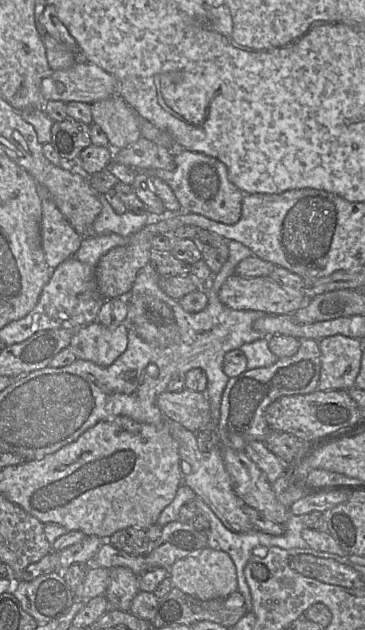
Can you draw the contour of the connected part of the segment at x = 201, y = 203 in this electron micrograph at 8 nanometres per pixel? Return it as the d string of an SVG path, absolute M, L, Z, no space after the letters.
M173 150L173 170L136 170L138 174L155 176L170 186L184 211L207 217L226 224L236 224L241 217L242 199L240 191L228 178L226 166L216 158L189 150Z

